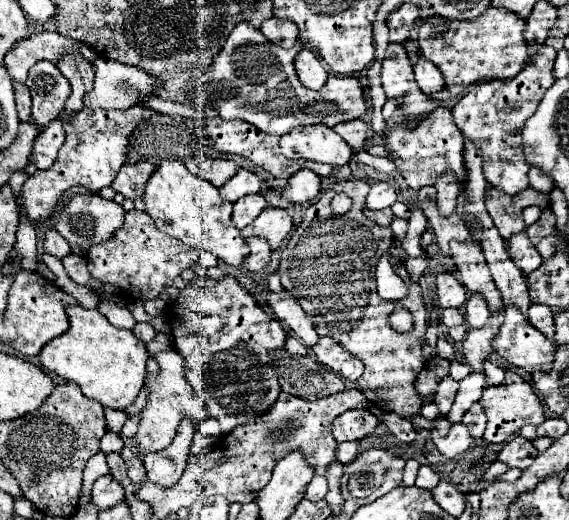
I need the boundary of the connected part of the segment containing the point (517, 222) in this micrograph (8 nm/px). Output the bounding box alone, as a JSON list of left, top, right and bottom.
[486,187,550,247]

